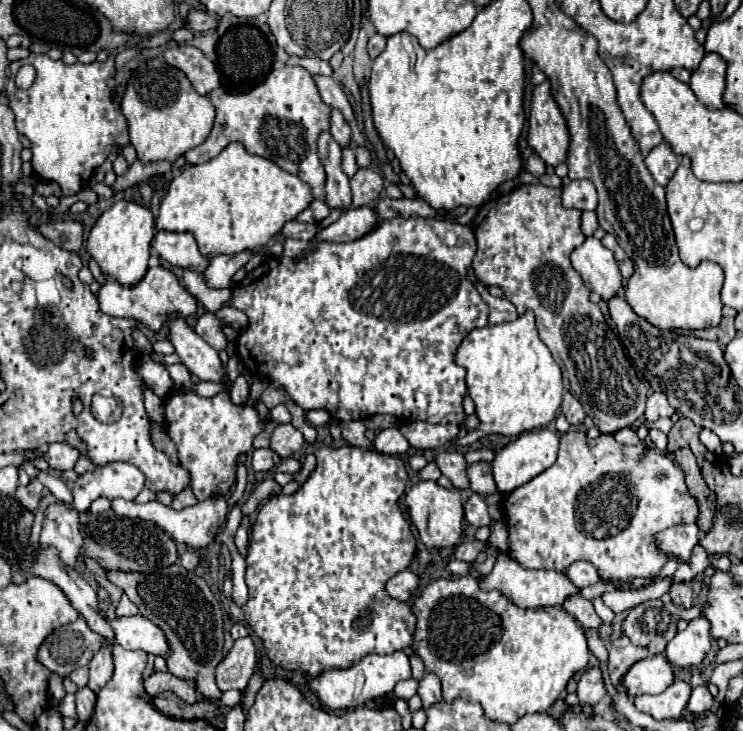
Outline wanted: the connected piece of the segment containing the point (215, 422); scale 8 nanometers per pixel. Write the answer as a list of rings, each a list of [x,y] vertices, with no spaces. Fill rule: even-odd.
[[[177,392],[171,394],[171,398],[165,402],[165,420],[167,420],[167,434],[169,438],[177,444],[177,452],[179,452],[179,462],[185,470],[189,470],[191,474],[191,482],[193,482],[193,494],[195,498],[201,500],[209,500],[209,496],[227,496],[231,486],[235,484],[235,470],[237,470],[237,458],[241,454],[251,452],[251,444],[253,438],[257,434],[261,434],[267,426],[267,422],[263,422],[259,418],[259,412],[251,406],[235,406],[229,400],[227,392],[221,392],[213,398],[201,398],[195,392]]]

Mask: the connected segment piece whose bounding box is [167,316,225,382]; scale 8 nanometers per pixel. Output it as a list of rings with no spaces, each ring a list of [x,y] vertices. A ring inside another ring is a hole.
[[[173,316],[167,322],[169,326],[169,342],[173,344],[175,352],[179,354],[181,362],[189,368],[189,372],[201,380],[221,382],[223,380],[223,364],[203,338],[199,338],[191,326],[181,316]]]

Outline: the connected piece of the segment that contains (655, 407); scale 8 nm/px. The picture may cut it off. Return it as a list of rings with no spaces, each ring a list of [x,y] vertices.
[[[653,392],[647,398],[647,408],[645,408],[643,416],[647,418],[647,422],[655,422],[661,416],[673,416],[673,412],[675,412],[675,408],[665,400],[665,396],[659,392]]]

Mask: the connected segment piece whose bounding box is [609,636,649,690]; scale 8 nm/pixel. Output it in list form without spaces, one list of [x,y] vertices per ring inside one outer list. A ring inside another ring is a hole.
[[[621,636],[617,640],[611,642],[611,650],[609,650],[609,674],[611,674],[611,680],[613,684],[619,688],[619,690],[625,690],[621,684],[621,678],[623,674],[639,660],[647,658],[649,652],[645,652],[645,648],[641,646],[635,646],[627,636]]]

